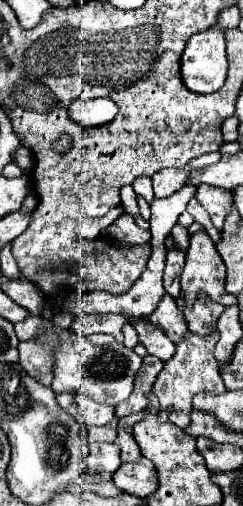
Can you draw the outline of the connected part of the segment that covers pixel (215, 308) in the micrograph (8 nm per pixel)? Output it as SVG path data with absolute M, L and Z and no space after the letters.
M198 294L194 306L186 306L184 296L178 298L178 310L182 310L182 316L188 324L188 330L194 334L212 334L212 324L216 324L216 320L222 314L222 304L210 300L206 294Z

